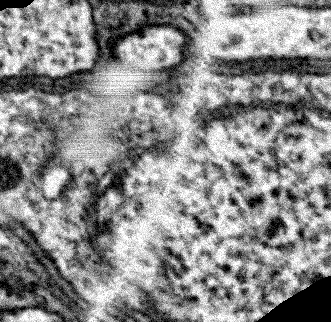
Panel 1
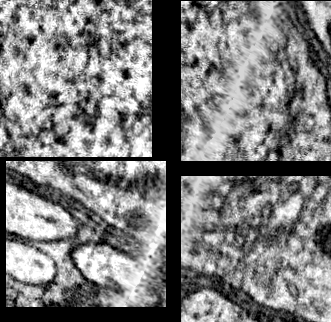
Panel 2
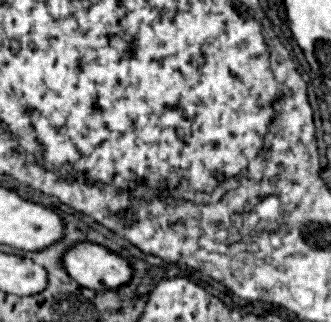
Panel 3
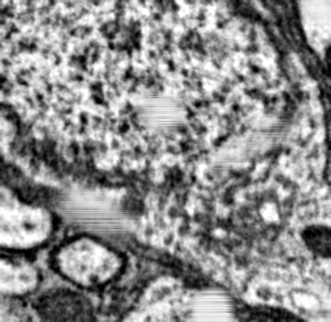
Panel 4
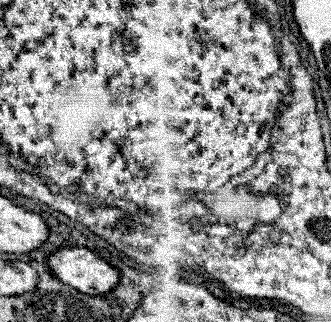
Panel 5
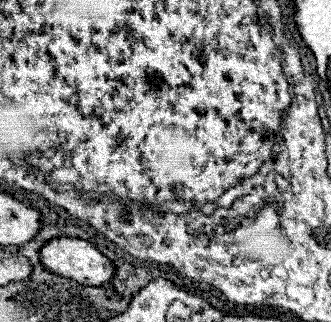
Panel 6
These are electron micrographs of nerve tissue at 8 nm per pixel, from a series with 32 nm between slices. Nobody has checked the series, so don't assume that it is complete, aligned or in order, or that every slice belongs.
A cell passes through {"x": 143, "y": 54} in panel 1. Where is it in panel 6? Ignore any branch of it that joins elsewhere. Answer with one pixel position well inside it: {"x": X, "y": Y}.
{"x": 78, "y": 260}

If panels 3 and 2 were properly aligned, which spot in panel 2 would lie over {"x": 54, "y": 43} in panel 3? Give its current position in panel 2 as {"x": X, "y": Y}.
{"x": 36, "y": 44}

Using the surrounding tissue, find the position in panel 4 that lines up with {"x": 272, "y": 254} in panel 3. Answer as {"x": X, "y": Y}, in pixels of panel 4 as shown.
{"x": 274, "y": 258}

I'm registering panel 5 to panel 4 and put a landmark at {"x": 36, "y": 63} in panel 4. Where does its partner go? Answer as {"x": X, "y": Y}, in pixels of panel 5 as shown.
{"x": 34, "y": 71}

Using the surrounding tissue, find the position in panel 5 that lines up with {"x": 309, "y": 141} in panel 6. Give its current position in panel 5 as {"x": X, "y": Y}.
{"x": 309, "y": 134}

